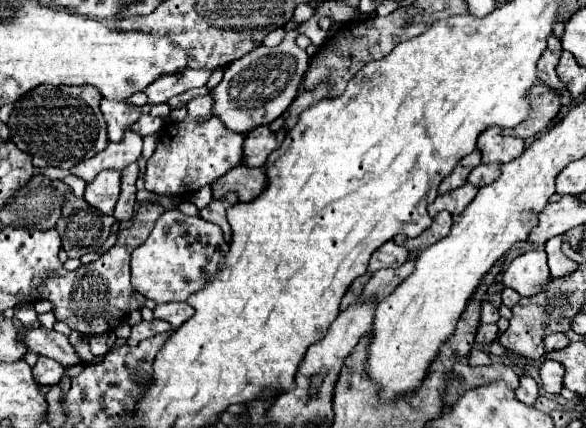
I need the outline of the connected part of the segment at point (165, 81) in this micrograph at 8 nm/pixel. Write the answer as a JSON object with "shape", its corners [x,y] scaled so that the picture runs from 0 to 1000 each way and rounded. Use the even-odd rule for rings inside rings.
{"shape":[[[316,161],[316,166],[299,171],[299,175],[271,180],[268,189],[261,189],[258,199],[247,203],[244,217],[254,227],[258,241],[251,241],[244,255],[254,259],[261,245],[282,241],[295,222],[305,222],[305,217],[329,208],[329,203],[346,203],[360,171],[363,166],[353,166],[353,161]]]}

